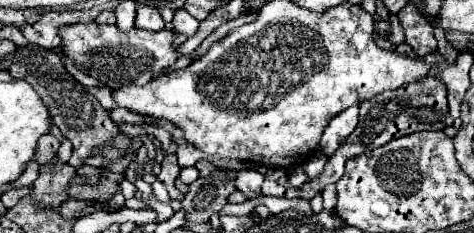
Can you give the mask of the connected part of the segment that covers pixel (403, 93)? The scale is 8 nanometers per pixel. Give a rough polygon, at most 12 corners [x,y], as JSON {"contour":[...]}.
{"contour":[[407,83],[359,105],[355,131],[323,173],[287,183],[269,167],[263,195],[311,201],[359,153],[417,131],[443,131],[447,87]]}

